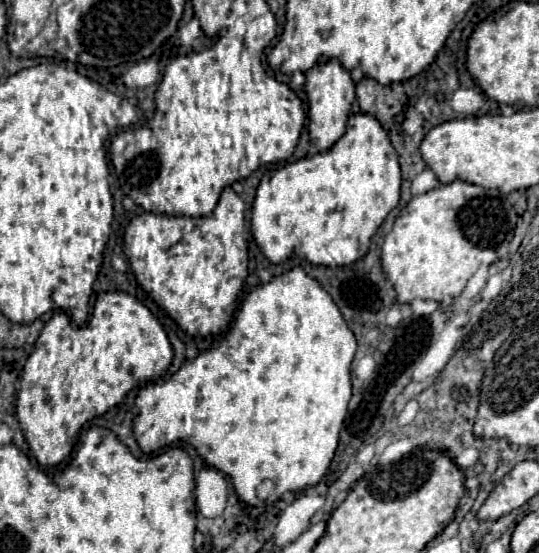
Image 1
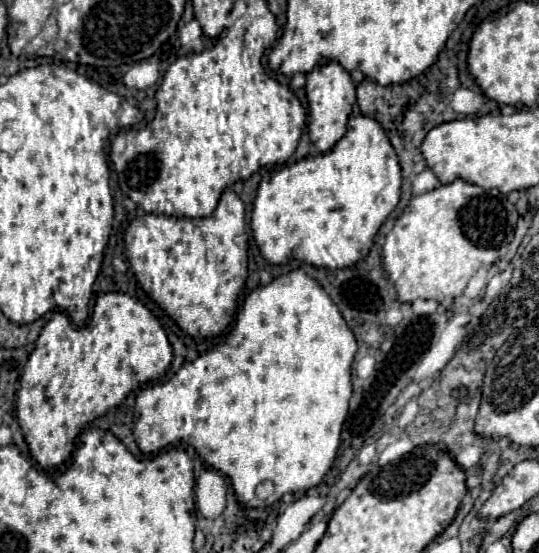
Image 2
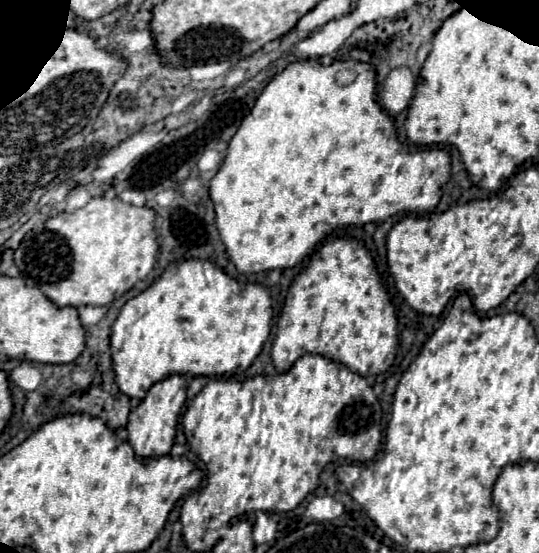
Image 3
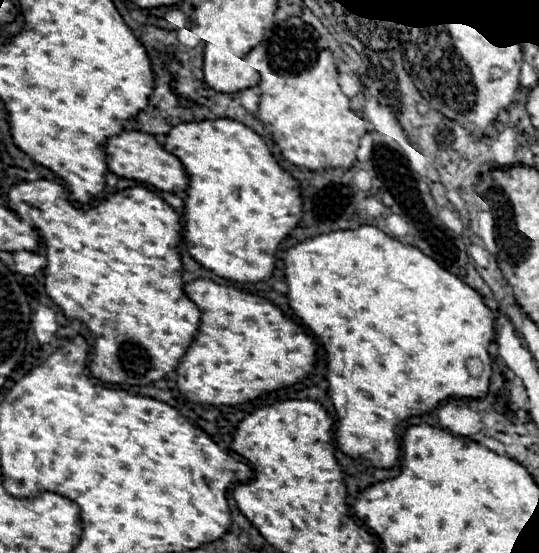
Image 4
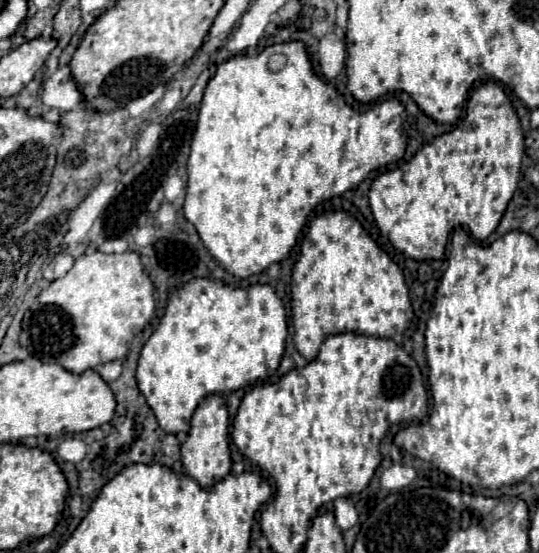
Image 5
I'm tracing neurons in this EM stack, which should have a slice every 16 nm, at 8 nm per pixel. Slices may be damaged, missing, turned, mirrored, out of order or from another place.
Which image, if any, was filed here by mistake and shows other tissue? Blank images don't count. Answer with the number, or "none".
none

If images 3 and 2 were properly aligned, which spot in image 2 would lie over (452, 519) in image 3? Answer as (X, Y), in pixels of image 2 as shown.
(17, 108)

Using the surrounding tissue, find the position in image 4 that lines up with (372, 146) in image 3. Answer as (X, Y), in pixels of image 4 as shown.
(403, 390)

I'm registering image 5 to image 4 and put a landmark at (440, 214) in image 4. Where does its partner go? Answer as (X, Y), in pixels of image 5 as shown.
(147, 151)

